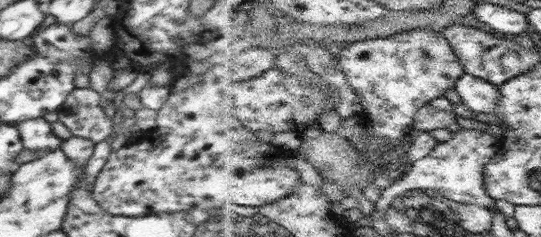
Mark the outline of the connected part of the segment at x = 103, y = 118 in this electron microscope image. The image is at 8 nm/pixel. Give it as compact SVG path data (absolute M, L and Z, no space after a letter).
M91 88L74 89L58 108L58 120L74 136L91 139L95 144L108 139L113 133L113 119L100 106L103 97Z

